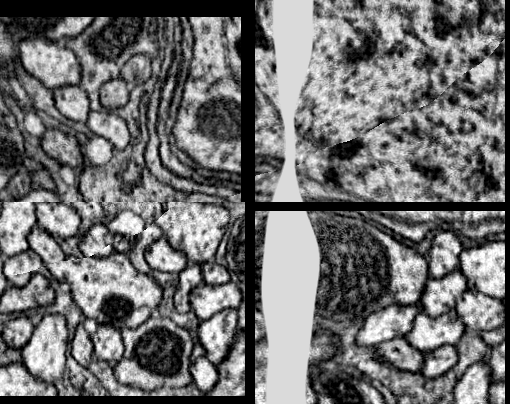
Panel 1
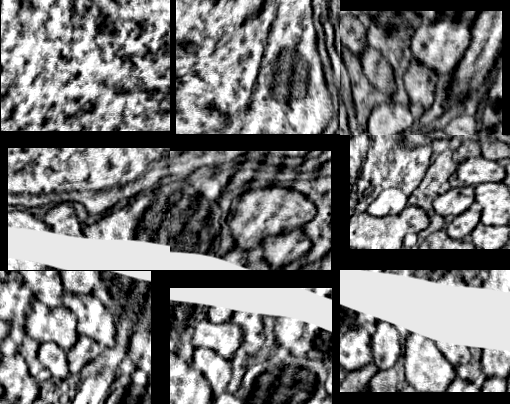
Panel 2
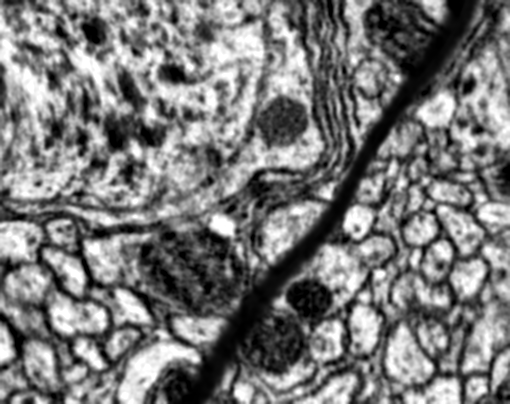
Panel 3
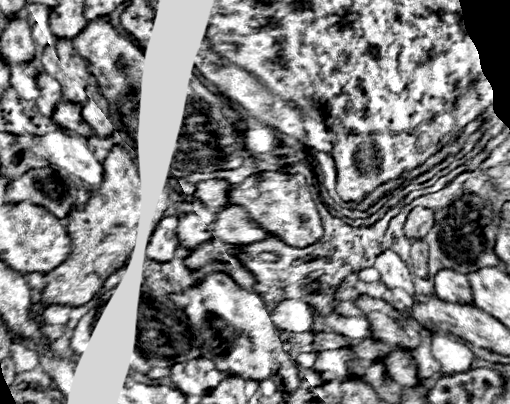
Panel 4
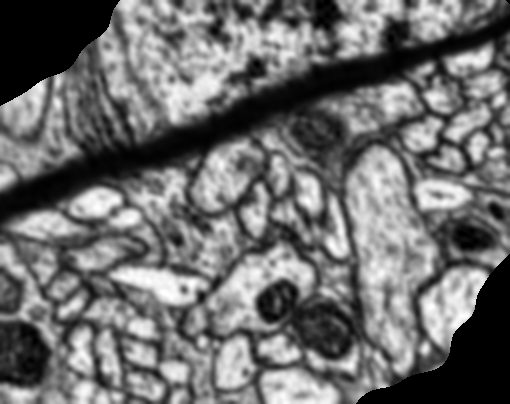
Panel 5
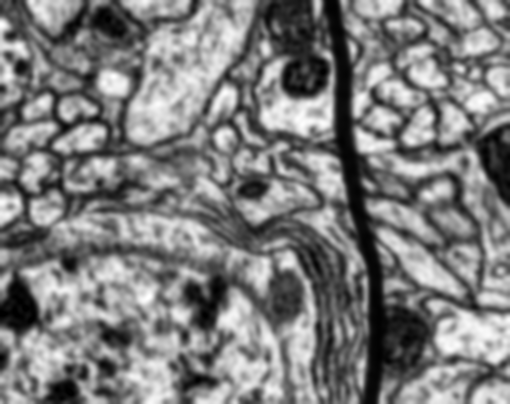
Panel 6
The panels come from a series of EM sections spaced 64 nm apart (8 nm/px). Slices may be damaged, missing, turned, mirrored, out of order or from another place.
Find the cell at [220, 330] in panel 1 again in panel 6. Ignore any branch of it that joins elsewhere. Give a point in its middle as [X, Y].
[221, 107]

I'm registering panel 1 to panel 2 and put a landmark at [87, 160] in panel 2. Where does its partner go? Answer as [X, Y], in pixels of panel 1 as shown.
[422, 173]

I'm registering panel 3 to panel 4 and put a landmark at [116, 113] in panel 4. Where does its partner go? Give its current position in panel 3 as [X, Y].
[171, 292]

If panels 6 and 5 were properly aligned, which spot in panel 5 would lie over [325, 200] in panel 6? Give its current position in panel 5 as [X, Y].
[183, 200]

